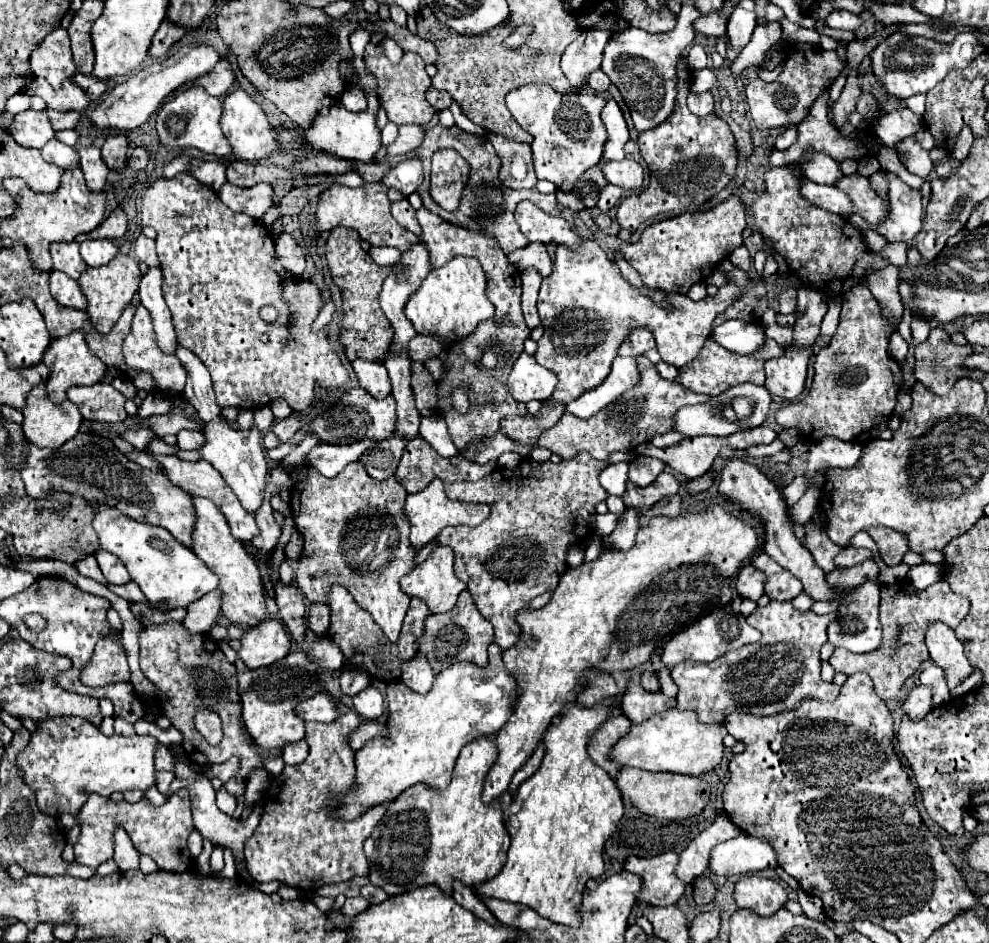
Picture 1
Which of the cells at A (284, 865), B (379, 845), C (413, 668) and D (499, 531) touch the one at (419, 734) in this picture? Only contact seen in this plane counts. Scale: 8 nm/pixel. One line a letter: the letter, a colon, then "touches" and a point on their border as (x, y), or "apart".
A: touches (354, 818)
B: touches (451, 773)
C: touches (417, 692)
D: touches (497, 645)

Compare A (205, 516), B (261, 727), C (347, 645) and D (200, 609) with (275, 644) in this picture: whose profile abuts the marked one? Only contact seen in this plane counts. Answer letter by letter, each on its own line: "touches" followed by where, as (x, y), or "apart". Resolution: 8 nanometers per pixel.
A: touches (259, 626)
B: touches (261, 667)
C: apart
D: apart

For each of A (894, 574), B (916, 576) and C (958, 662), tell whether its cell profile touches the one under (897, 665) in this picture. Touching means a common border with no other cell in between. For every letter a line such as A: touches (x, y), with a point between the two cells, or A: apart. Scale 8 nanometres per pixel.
A: touches (893, 583)
B: touches (920, 588)
C: touches (928, 628)

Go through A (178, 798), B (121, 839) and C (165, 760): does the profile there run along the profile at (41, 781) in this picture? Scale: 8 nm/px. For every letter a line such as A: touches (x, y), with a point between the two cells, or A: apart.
A: touches (88, 798)
B: apart
C: touches (153, 758)

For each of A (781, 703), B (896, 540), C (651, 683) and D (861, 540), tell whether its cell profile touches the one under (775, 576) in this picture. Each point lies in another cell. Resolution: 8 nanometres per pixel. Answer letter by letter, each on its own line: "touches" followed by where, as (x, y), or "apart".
A: touches (781, 601)
B: apart
C: apart
D: apart

